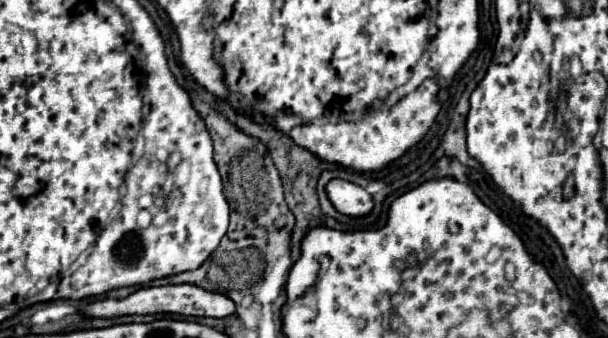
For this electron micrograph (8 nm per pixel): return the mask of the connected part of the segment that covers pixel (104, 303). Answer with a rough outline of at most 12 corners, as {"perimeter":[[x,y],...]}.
{"perimeter":[[195,284],[141,288],[83,308],[87,316],[225,318],[235,302]]}

